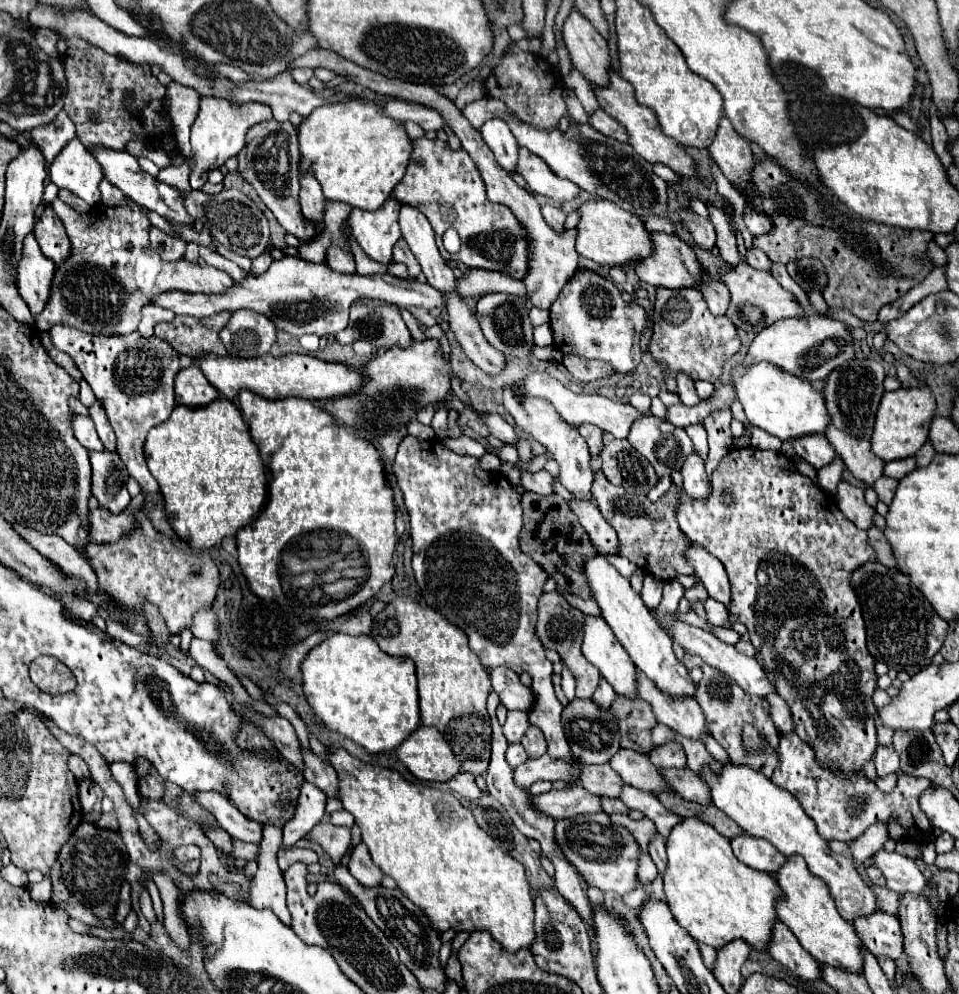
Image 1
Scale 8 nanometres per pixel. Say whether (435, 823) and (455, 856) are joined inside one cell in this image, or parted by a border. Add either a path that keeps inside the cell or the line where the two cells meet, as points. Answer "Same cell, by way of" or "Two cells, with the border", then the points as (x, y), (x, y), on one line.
Same cell, by way of (443, 841)

